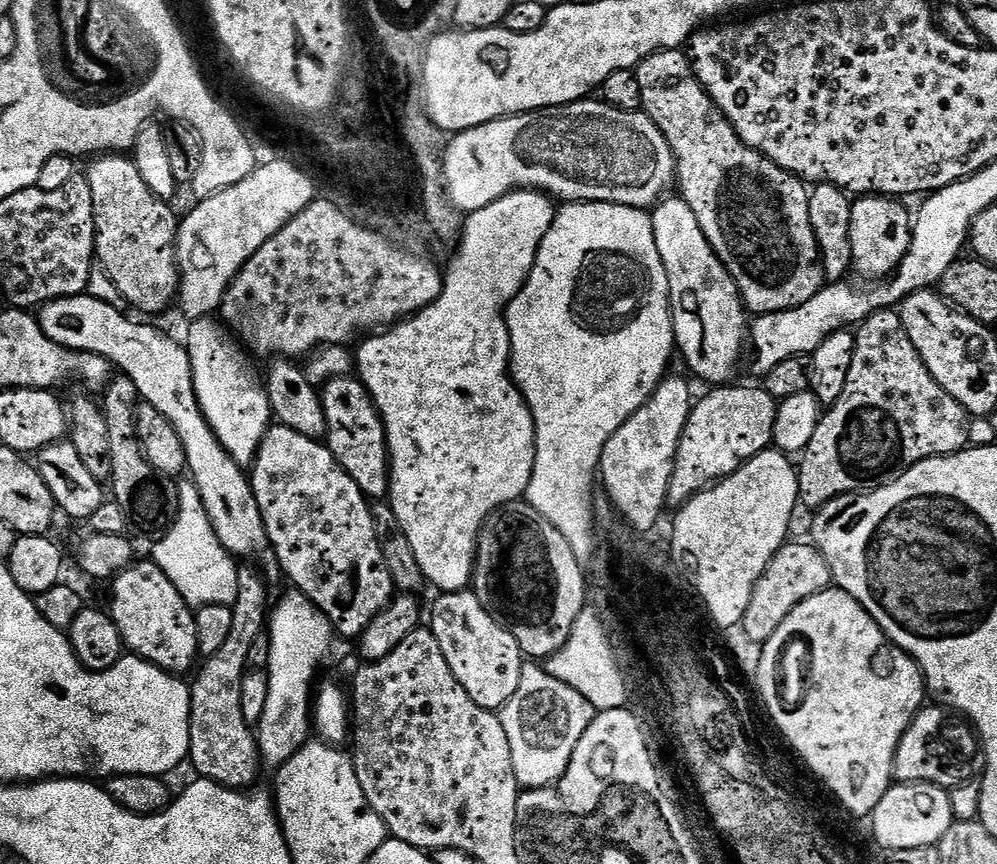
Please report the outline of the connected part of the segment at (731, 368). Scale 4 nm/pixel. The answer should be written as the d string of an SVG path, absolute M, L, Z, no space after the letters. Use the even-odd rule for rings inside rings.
M672 195L661 199L651 209L650 215L654 242L658 242L658 254L662 254L666 266L668 305L672 311L678 356L708 386L724 386L735 374L740 355L743 352L745 355L746 341L750 336L750 316L734 278L716 256L706 234L702 234L698 218L694 218L683 198Z

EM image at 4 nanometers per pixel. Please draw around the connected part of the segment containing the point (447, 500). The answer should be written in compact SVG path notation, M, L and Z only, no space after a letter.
M517 190L508 192L502 198L498 198L490 206L471 213L463 221L463 229L460 233L458 247L455 249L456 257L452 260L448 272L444 276L444 288L440 291L440 297L429 308L422 309L415 316L400 321L399 324L372 334L359 345L356 352L355 371L358 378L364 383L364 389L368 391L380 416L384 419L384 429L388 439L388 455L390 457L390 481L387 499L391 508L401 524L401 530L406 536L406 541L413 548L413 558L416 559L418 572L424 580L428 579L434 587L440 588L441 593L463 592L473 583L474 573L478 568L478 545L480 542L480 528L484 525L488 515L496 512L505 504L517 503L527 493L530 486L530 478L536 461L536 423L532 417L532 411L524 400L524 395L516 389L510 375L512 362L512 343L508 333L508 321L506 313L508 305L530 278L532 267L540 247L544 245L546 234L554 222L557 205L553 197L531 190Z

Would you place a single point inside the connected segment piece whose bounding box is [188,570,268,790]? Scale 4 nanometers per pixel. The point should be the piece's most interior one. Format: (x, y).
(223, 748)

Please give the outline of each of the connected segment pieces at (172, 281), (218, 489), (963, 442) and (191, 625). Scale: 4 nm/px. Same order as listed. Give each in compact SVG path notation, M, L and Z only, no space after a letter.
M104 154L89 166L86 179L94 198L94 226L96 227L96 255L99 267L118 286L118 294L126 298L133 309L145 312L145 317L156 318L159 312L173 307L180 291L180 266L176 263L176 234L178 215L169 201L158 199L142 182L135 159L124 154Z
M91 294L52 300L43 305L38 312L40 328L46 334L46 338L50 338L56 344L72 352L93 352L95 356L100 356L103 360L108 361L109 365L116 367L117 364L120 367L119 371L129 376L134 386L138 386L141 401L154 406L154 410L158 410L158 414L165 416L174 426L174 430L178 430L178 438L182 438L182 448L186 450L187 471L190 473L190 479L202 498L206 514L224 549L234 558L256 556L259 552L267 553L270 548L268 535L266 526L262 522L262 510L258 510L258 502L252 493L251 479L246 475L245 469L236 464L234 458L230 458L230 454L226 454L226 450L218 442L214 430L210 430L198 406L187 347L181 341L179 344L178 341L171 340L166 333L159 332L152 325L155 323L139 324L136 320L127 320L128 318L125 313L110 306L105 300L100 300Z
M899 311L874 313L854 335L856 349L846 390L821 415L814 438L798 460L800 504L809 510L839 496L872 492L905 468L931 456L953 456L970 444L968 411L934 382L906 334Z
M154 562L133 563L132 567L117 572L111 581L112 621L124 639L125 649L149 664L156 664L173 674L191 673L197 667L200 647L196 629L196 612L174 590L174 582Z

